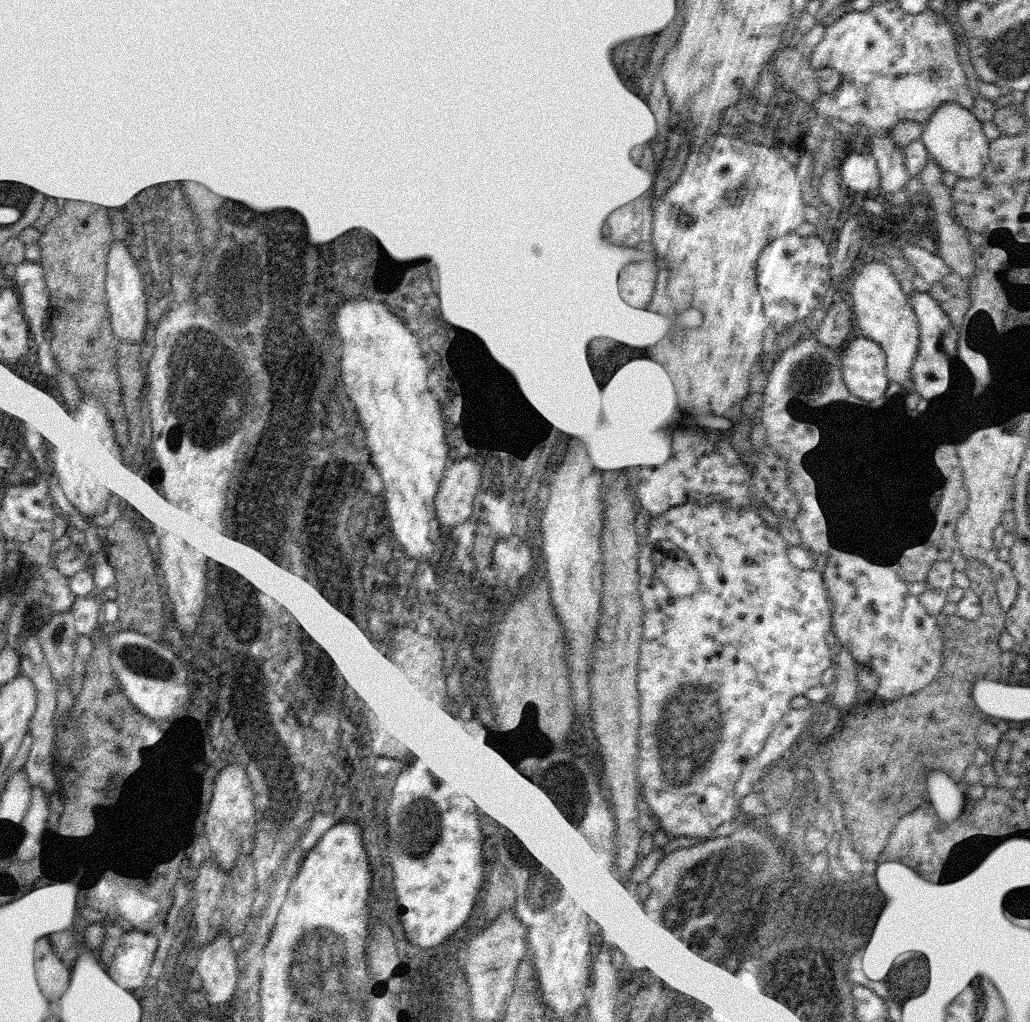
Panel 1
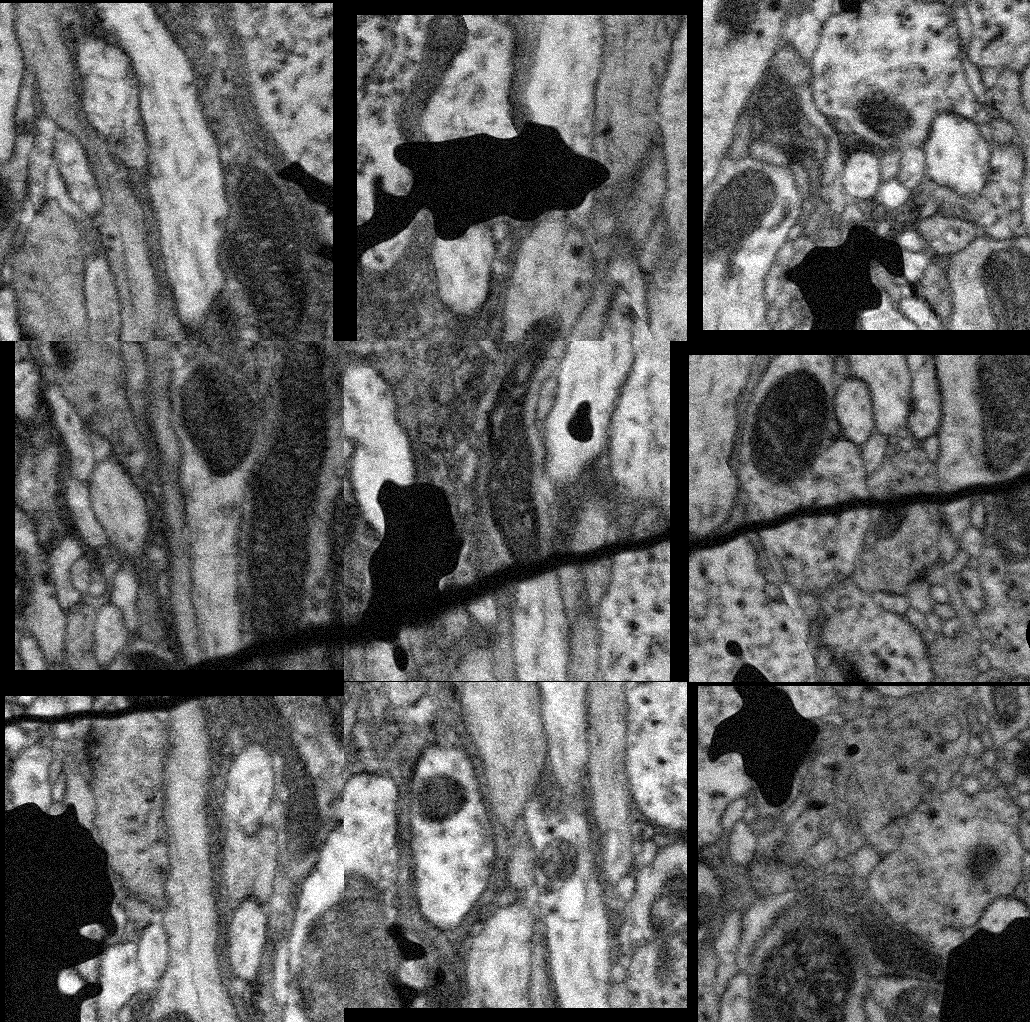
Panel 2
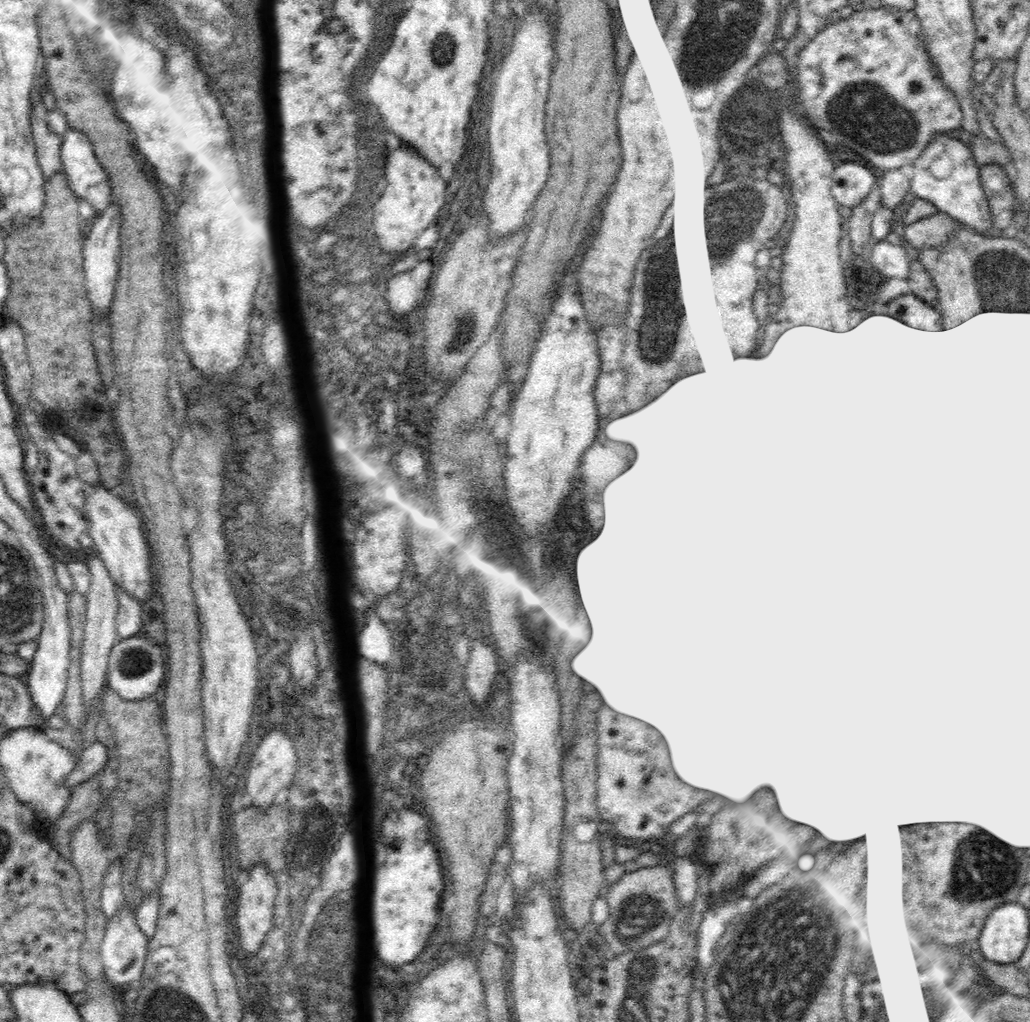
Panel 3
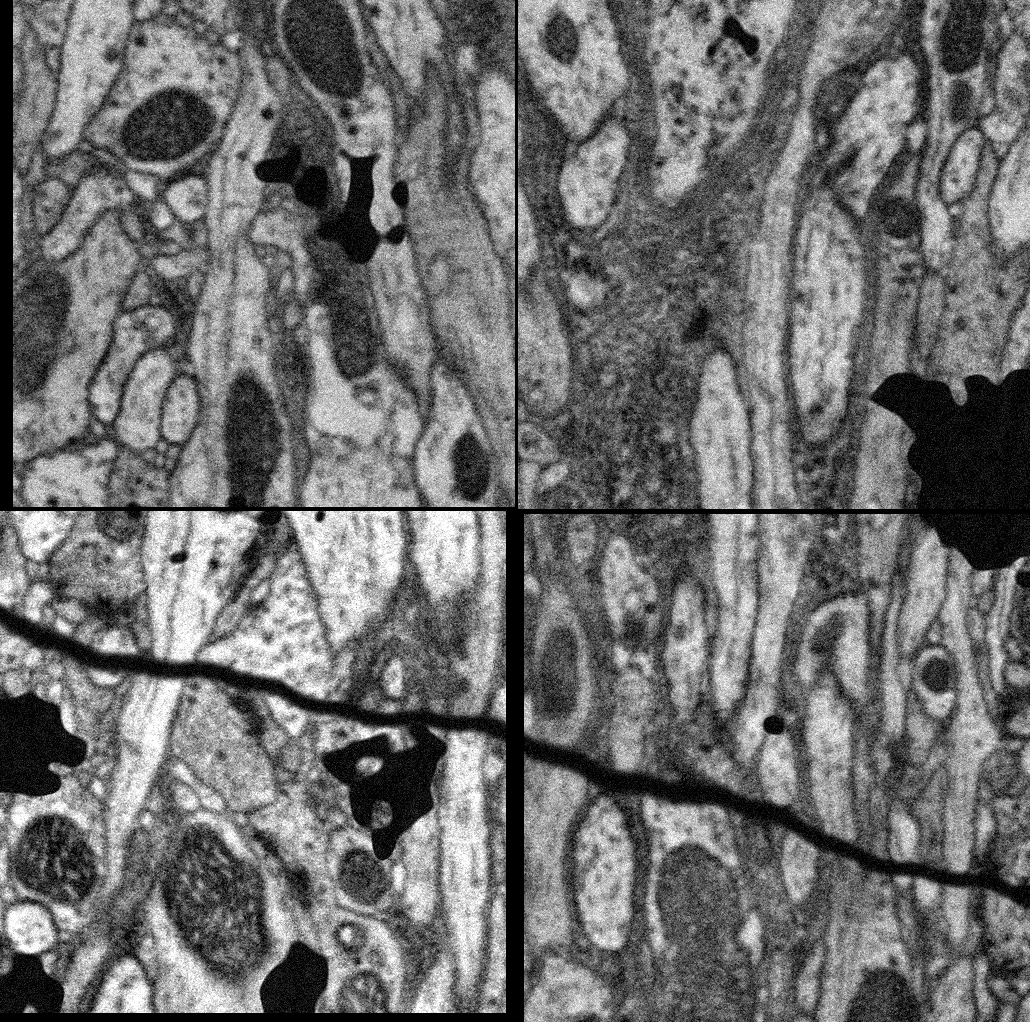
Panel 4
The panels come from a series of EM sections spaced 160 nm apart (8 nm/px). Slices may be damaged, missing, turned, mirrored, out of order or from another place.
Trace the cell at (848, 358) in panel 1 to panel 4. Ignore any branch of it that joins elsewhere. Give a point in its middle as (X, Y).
(179, 413)

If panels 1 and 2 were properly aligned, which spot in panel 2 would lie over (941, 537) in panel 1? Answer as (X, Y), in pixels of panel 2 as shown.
(918, 546)

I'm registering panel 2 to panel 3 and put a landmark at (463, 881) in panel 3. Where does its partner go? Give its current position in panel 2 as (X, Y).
(502, 853)

